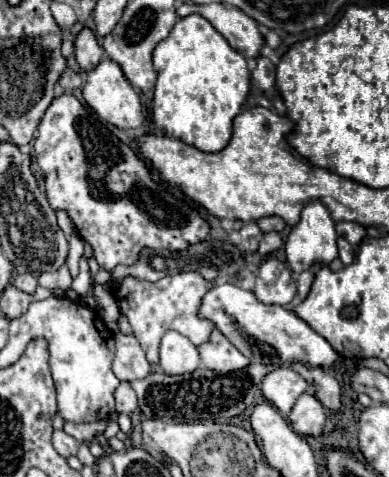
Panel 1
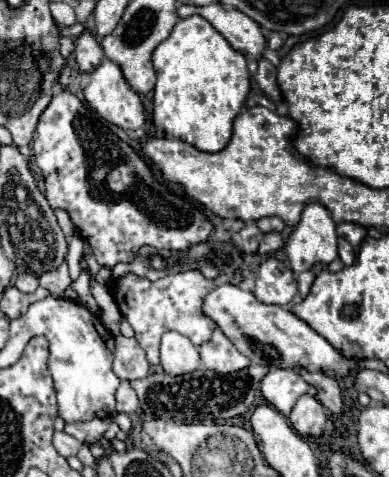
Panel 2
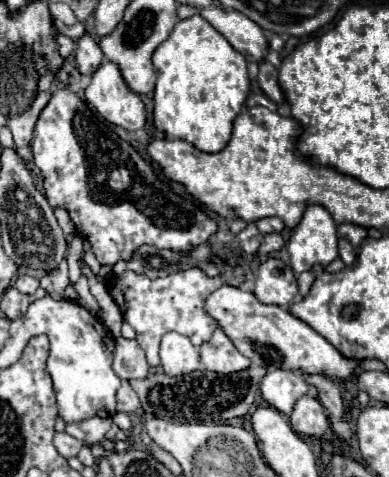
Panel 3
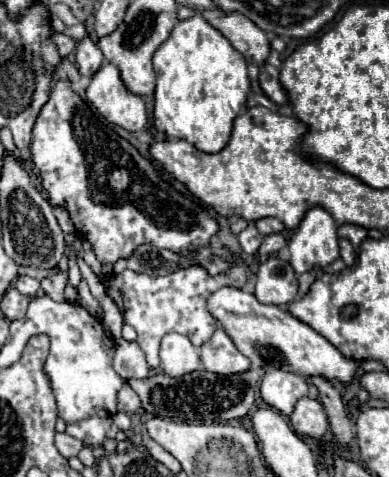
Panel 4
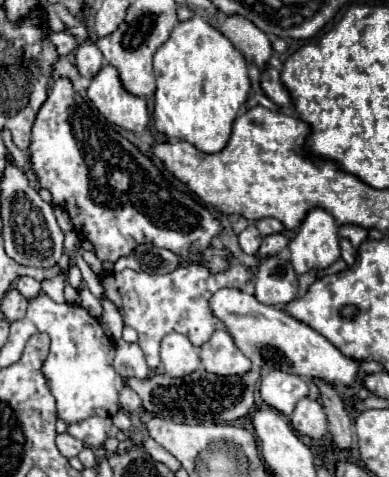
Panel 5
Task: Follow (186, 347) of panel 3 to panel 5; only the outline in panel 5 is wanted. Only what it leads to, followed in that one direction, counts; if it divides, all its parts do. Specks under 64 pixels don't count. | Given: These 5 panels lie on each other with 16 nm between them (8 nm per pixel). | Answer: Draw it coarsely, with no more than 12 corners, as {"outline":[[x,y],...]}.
{"outline":[[178,332],[162,340],[162,366],[172,378],[200,368],[200,354]]}

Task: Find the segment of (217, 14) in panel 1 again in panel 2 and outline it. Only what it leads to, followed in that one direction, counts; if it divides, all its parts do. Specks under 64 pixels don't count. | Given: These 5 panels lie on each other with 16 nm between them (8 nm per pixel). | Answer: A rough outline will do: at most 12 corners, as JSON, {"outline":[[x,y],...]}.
{"outline":[[178,6],[204,17],[246,60],[260,60],[266,36],[240,10]]}

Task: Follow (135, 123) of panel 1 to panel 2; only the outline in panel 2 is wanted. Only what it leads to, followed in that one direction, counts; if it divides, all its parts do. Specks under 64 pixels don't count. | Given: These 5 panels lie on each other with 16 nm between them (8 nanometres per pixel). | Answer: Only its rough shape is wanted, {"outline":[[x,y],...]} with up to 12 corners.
{"outline":[[108,58],[90,74],[86,102],[124,130],[142,128],[144,104]]}

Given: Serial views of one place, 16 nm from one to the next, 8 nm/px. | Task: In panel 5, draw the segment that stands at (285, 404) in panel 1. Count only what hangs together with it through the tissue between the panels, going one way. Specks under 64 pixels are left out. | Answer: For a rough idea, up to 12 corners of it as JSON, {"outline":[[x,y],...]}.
{"outline":[[262,376],[260,398],[284,416],[308,396],[300,376]]}

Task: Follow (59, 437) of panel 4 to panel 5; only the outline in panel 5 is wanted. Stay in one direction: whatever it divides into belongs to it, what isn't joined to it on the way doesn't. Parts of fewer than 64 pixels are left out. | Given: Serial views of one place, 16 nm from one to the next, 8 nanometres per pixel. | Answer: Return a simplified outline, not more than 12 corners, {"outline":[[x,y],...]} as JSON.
{"outline":[[58,434],[56,446],[66,458],[78,456],[84,448],[70,434]]}

